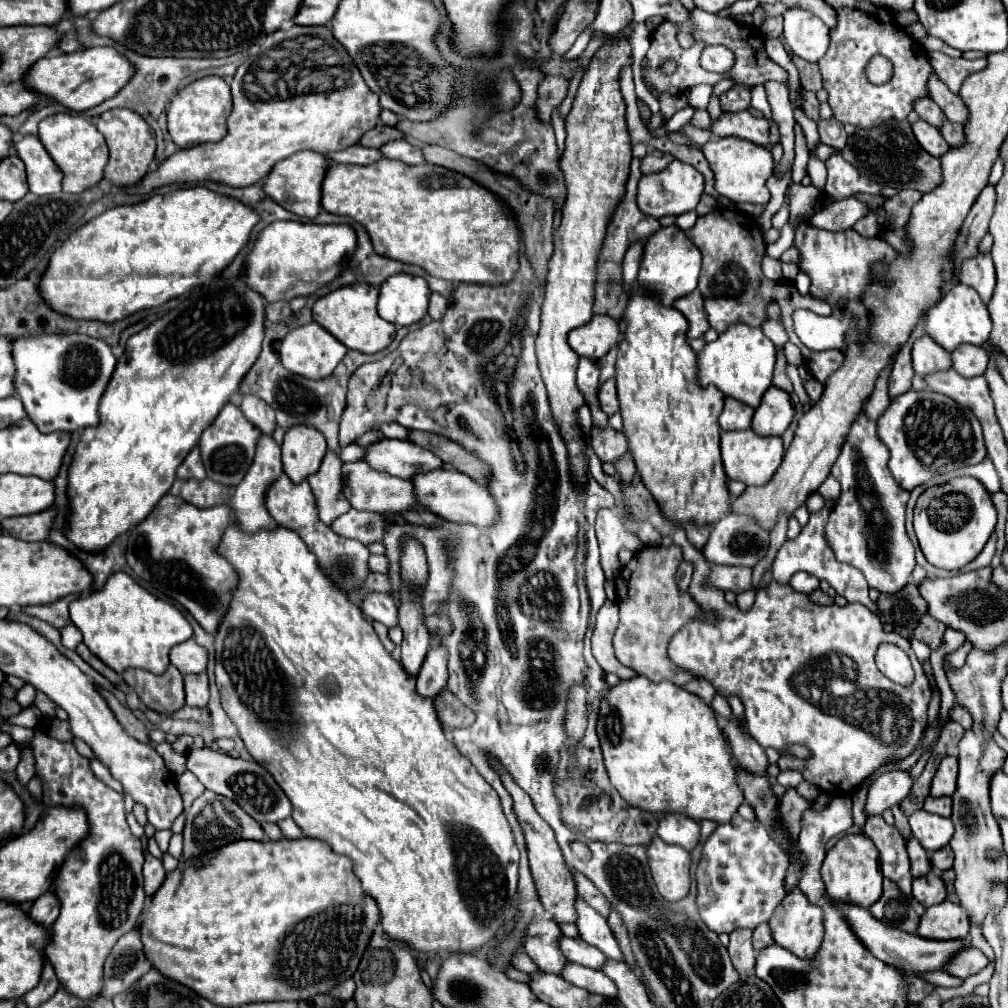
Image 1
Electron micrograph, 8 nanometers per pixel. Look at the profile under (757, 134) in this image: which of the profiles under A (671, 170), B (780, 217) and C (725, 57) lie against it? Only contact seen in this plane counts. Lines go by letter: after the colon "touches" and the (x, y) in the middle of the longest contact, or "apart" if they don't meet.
A: apart
B: apart
C: apart

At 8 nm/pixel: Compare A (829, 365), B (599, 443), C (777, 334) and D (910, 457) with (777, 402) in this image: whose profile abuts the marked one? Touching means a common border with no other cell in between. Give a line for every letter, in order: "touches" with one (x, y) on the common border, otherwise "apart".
A: apart
B: apart
C: apart
D: apart

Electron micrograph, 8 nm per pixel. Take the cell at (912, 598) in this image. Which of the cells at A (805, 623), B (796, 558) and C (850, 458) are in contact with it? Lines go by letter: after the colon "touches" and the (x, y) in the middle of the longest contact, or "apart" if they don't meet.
A: touches (900, 634)
B: touches (879, 610)
C: touches (896, 591)

